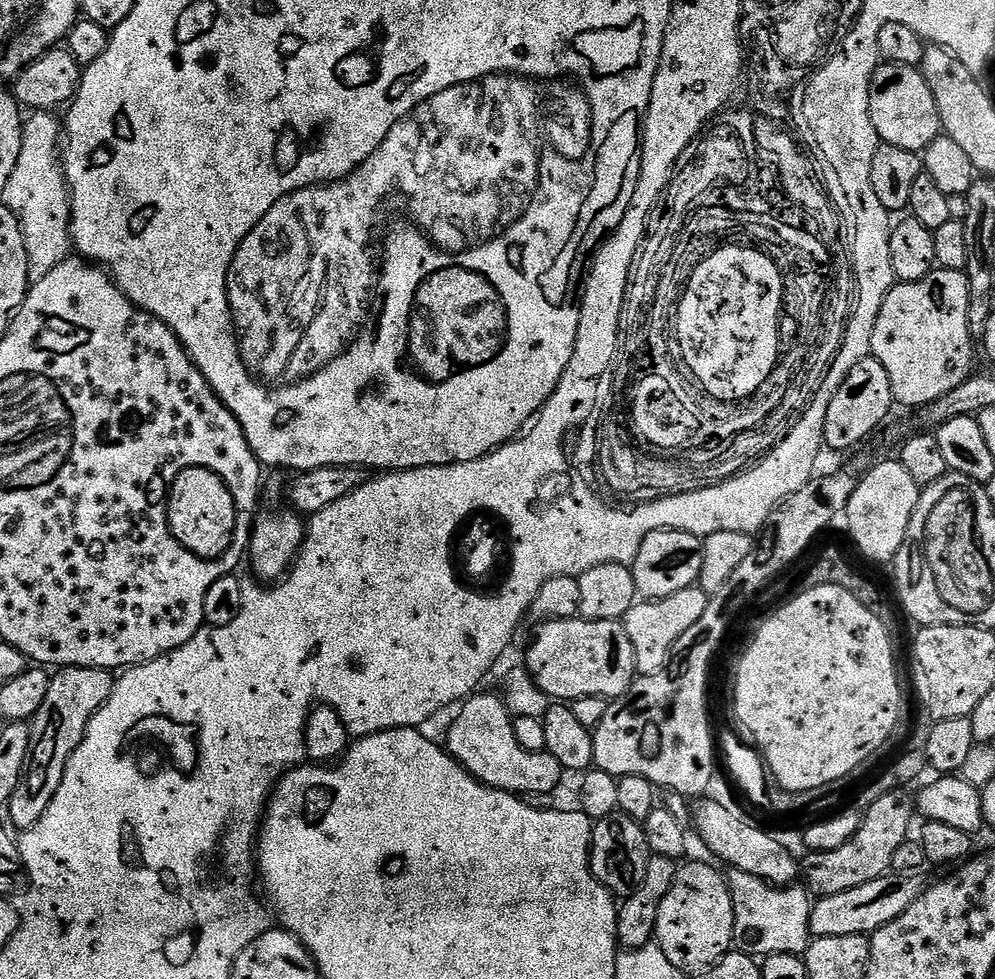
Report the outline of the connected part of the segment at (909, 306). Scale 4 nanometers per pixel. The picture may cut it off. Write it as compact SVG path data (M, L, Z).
M933 270L927 280L919 280L913 284L897 283L890 290L886 302L882 302L881 313L874 327L871 355L890 374L890 390L892 399L909 410L924 407L943 401L943 396L955 393L973 375L972 344L974 337L968 325L968 297L970 289L968 278L964 272L946 272Z

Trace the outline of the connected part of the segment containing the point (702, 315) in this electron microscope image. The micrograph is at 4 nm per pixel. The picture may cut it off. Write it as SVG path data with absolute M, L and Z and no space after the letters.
M725 245L718 256L720 258L704 258L693 282L681 293L674 334L706 389L723 402L730 402L752 392L764 380L770 367L779 363L780 318L786 282L776 264L747 245Z

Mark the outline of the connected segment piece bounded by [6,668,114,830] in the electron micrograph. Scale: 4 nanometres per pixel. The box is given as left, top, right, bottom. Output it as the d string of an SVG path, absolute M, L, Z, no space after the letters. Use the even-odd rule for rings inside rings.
M61 668L52 676L50 690L46 690L46 702L42 702L38 714L30 721L30 746L18 790L14 790L6 805L13 829L32 828L42 814L46 814L46 806L50 806L62 782L70 754L74 754L77 746L84 741L86 726L110 698L113 683L113 673L106 668Z

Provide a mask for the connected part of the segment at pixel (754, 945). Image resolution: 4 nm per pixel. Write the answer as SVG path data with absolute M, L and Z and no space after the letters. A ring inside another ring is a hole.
M735 870L729 871L726 879L734 902L733 945L753 958L763 958L770 954L794 954L803 957L814 939L810 930L814 900L809 889L804 886L768 884L754 874Z

